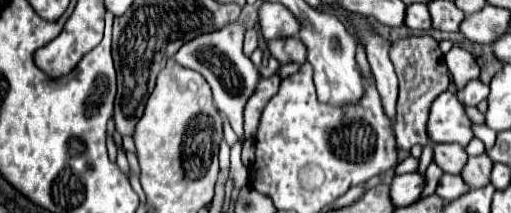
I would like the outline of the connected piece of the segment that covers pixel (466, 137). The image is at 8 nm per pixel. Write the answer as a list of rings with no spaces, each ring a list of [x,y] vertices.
[[[442,92],[430,106],[428,136],[432,142],[458,142],[466,146],[472,140],[472,122],[452,92]]]

